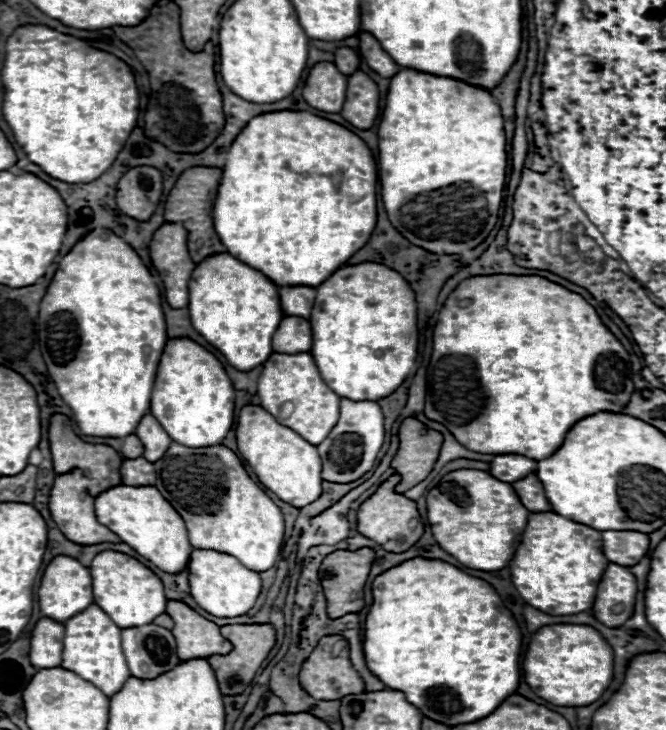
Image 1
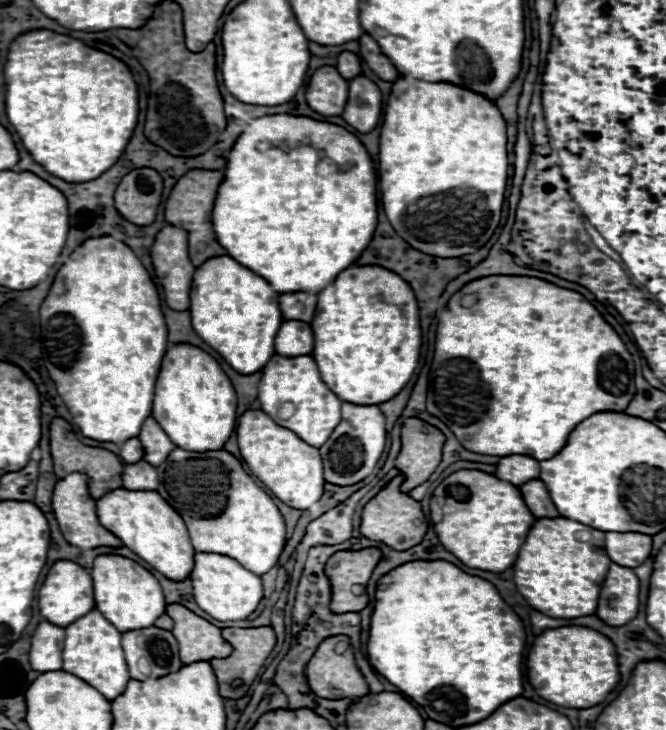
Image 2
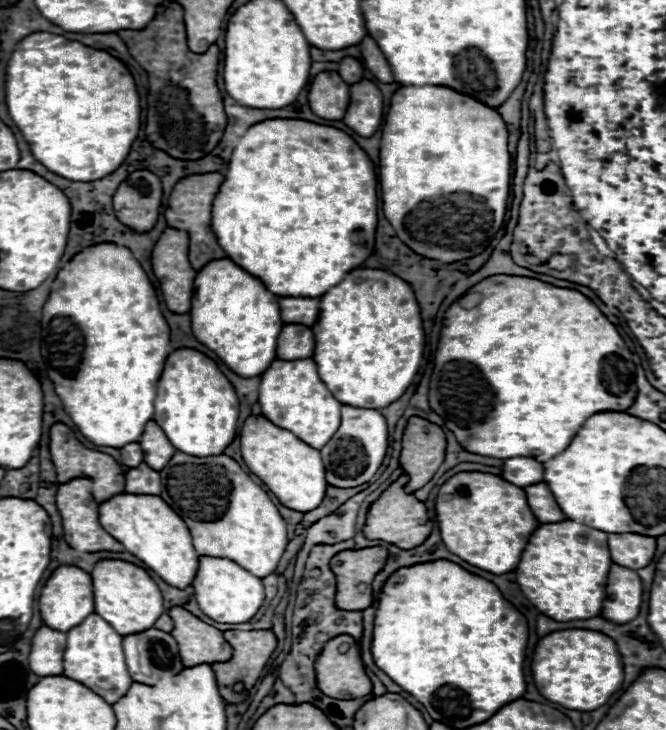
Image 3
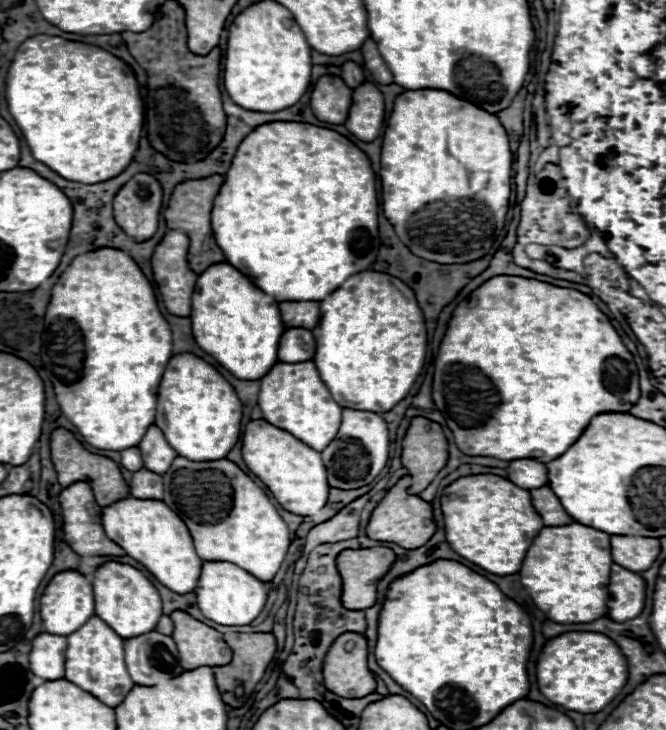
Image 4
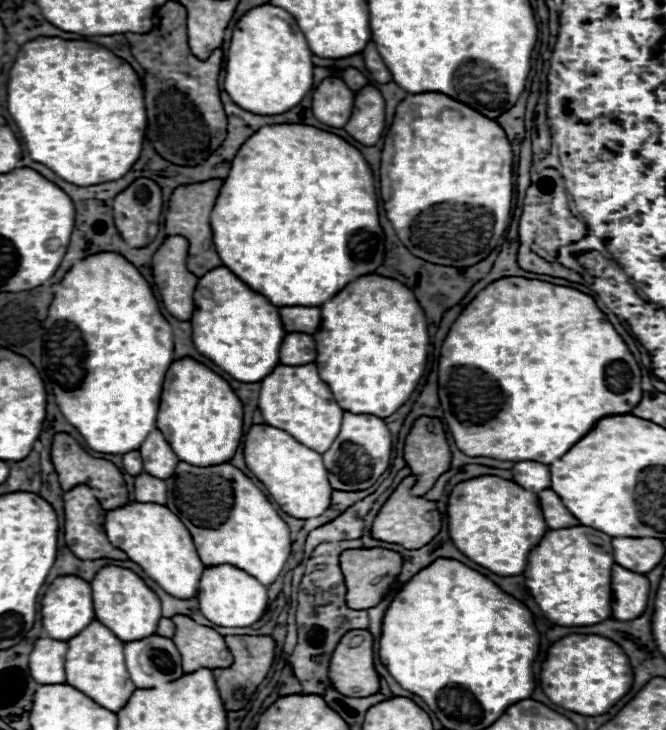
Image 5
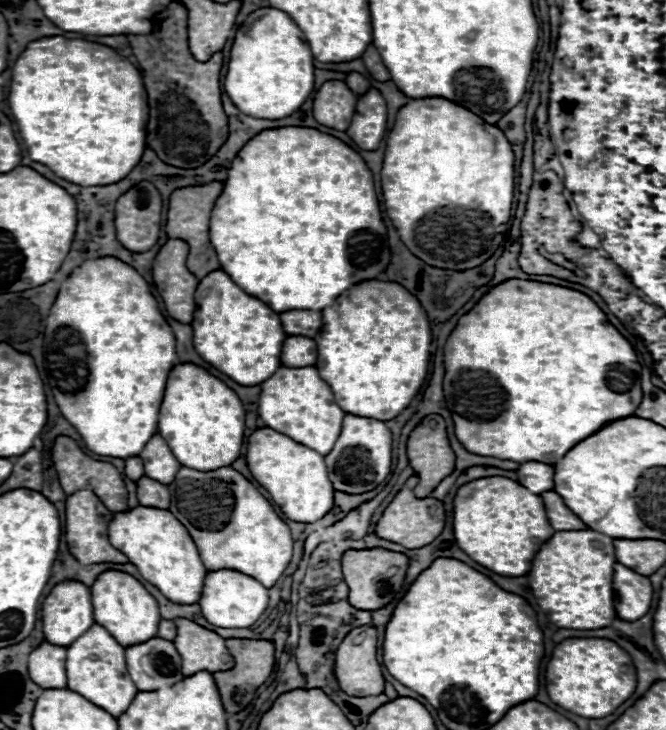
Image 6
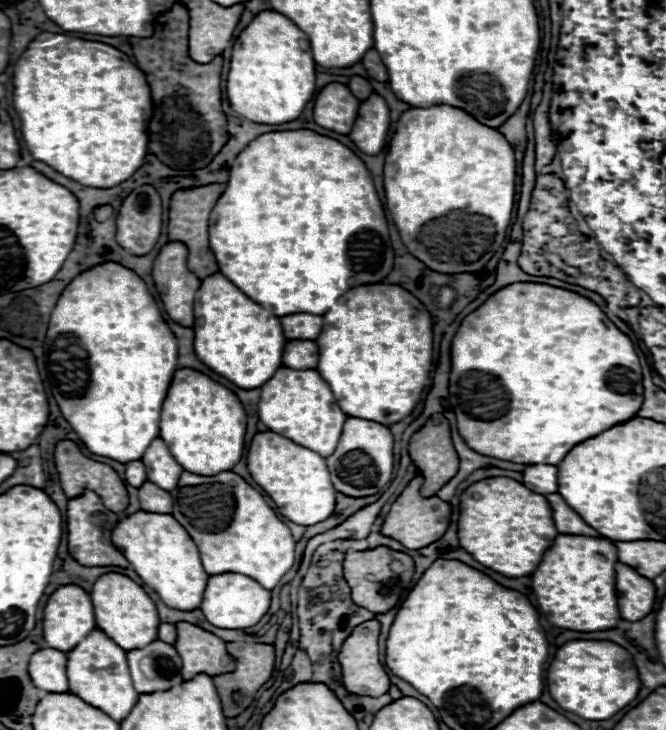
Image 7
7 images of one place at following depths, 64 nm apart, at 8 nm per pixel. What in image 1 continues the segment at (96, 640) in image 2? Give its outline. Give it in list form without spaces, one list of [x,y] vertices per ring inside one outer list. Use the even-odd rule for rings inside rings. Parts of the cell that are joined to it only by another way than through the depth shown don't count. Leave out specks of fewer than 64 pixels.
[[[96,604],[86,608],[86,612],[74,616],[74,620],[66,622],[64,628],[66,632],[64,632],[62,668],[76,672],[80,678],[102,690],[108,698],[114,696],[130,678],[130,670],[126,666],[120,646],[120,628],[114,622],[110,622],[110,618]]]

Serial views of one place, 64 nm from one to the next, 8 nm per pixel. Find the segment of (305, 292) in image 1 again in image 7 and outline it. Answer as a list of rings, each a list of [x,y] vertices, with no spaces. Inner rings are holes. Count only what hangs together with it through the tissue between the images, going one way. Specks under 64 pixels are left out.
[[[292,314],[280,320],[288,340],[316,340],[322,332],[324,318],[314,314]]]

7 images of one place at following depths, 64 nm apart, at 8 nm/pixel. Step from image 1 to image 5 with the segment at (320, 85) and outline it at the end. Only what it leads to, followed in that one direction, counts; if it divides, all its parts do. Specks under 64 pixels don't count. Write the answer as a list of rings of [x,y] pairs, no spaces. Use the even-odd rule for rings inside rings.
[[[326,78],[312,94],[314,118],[322,124],[344,128],[350,120],[354,98],[356,94],[340,78]]]

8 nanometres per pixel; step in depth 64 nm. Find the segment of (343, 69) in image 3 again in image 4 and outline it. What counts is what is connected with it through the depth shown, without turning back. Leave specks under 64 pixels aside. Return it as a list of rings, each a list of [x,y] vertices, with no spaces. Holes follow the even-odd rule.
[[[354,62],[342,64],[342,80],[344,80],[346,86],[350,86],[350,88],[356,88],[356,86],[360,86],[360,84],[366,82],[362,68],[360,68],[358,64],[354,64]]]

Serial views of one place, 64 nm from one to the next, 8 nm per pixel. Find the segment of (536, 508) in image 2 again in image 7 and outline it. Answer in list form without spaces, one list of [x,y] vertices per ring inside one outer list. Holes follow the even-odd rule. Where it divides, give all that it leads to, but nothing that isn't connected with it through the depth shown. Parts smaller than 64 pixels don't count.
[[[550,494],[546,496],[546,500],[552,506],[552,516],[554,516],[554,524],[556,530],[560,534],[584,534],[584,536],[600,536],[594,528],[590,528],[574,510],[568,508],[568,504],[562,500],[562,496],[558,494]]]

